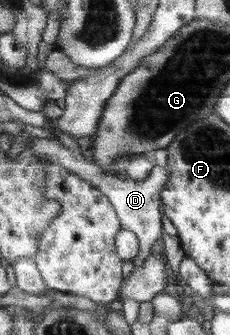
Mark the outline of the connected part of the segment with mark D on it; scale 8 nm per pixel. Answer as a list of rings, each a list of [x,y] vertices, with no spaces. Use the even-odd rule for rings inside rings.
[[[33,137],[29,139],[27,147],[34,150],[34,153],[38,154],[40,158],[46,158],[49,163],[63,166],[71,174],[78,175],[79,178],[89,182],[91,186],[97,188],[103,196],[107,197],[118,218],[120,228],[131,231],[137,237],[138,253],[133,263],[134,267],[139,267],[142,260],[147,258],[150,253],[149,250],[155,244],[155,240],[161,238],[161,214],[158,213],[157,208],[160,200],[159,193],[170,173],[169,167],[154,164],[144,180],[129,178],[121,180],[121,178],[115,177],[109,169],[103,169],[94,162],[89,163],[83,159],[81,154],[67,150],[56,138]]]

